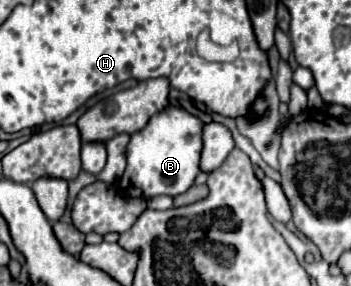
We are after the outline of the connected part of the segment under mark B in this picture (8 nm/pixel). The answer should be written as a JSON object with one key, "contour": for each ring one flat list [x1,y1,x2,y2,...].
{"contour":[[167,106,157,112,143,130,131,134,127,146,127,168,119,178,119,188,127,196,153,198,159,194,179,196,193,186,195,176,199,174,199,156,201,156,201,132,203,122,189,114,183,108]]}

